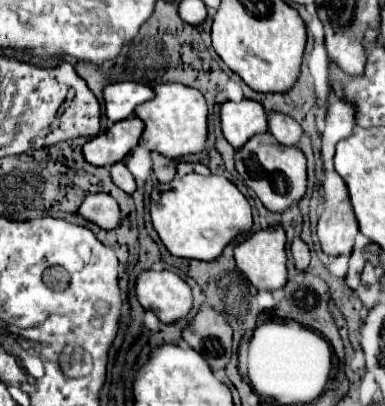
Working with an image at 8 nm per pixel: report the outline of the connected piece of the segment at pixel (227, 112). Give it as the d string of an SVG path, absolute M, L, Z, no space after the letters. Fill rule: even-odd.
M255 100L225 102L221 104L221 130L233 148L243 146L253 134L267 132L267 114Z

